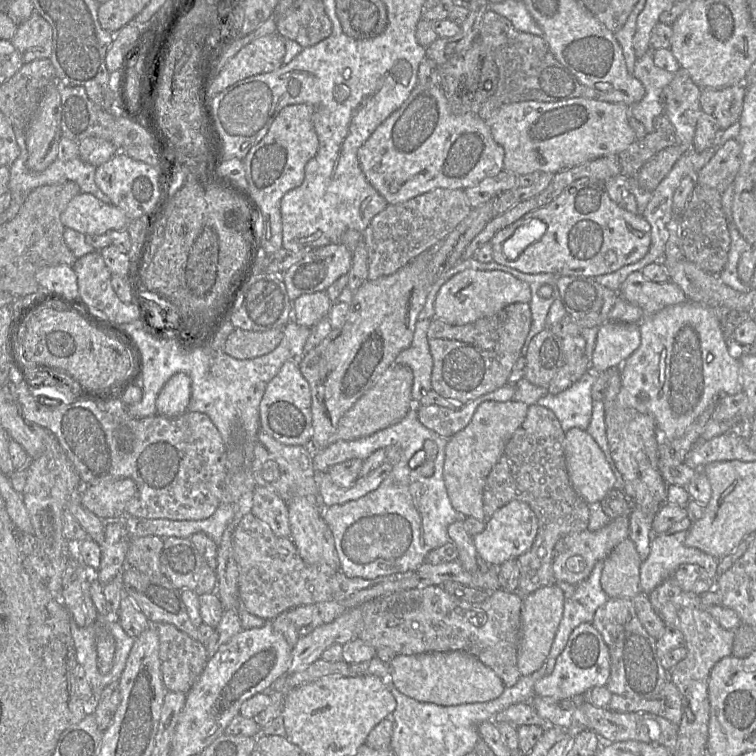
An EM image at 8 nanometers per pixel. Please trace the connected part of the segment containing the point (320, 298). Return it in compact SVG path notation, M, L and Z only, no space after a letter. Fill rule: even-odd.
M326 291L303 294L292 302L292 320L311 328L328 315L331 306Z

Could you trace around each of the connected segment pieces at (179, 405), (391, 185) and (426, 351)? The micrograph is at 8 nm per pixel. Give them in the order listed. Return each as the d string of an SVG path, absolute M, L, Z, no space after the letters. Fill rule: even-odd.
M178 372L162 387L156 399L156 412L165 417L178 417L187 411L191 396L190 377Z
M416 84L399 109L380 124L358 149L360 167L369 183L388 204L405 202L436 188L466 189L503 170L504 149L497 144L486 122L477 113L454 114L439 85Z
M424 319L416 322L411 344L401 351L394 361L395 364L408 366L413 372L411 396L414 403L419 403L422 395L432 390L433 359L427 340L431 320Z

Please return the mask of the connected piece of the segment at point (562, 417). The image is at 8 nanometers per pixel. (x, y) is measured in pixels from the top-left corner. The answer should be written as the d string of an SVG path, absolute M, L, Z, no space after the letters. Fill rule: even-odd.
M587 372L566 390L552 395L547 393L536 402L537 405L550 409L566 433L571 428L586 430L591 421L593 400L591 389L600 373Z

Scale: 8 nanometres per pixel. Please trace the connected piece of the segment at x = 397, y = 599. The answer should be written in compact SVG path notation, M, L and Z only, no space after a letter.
M437 585L399 590L360 605L365 614L365 626L357 638L375 649L383 646L390 647L396 655L465 651L490 667L501 678L505 687L512 687L521 676L517 666L517 653L522 602L523 598L516 592L506 592L502 589L490 592L489 596L480 603L459 600Z

